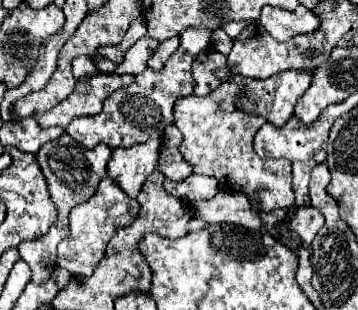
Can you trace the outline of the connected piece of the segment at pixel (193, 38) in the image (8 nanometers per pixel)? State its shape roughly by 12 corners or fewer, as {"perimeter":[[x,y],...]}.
{"perimeter":[[211,29],[181,33],[161,71],[145,69],[67,133],[93,149],[161,139]]}

